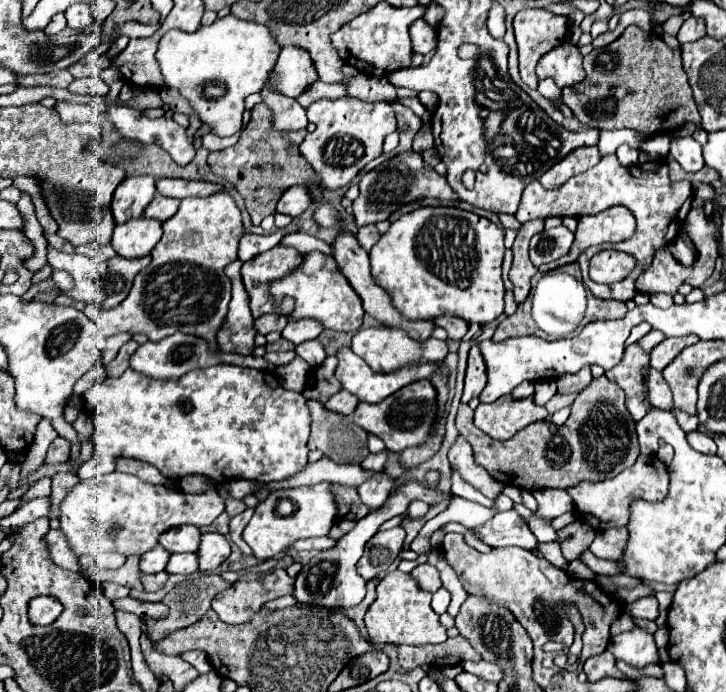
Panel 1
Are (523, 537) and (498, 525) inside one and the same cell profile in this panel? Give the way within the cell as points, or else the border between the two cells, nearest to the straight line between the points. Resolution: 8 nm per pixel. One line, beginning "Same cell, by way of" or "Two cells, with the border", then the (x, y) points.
Same cell, by way of (510, 533)

